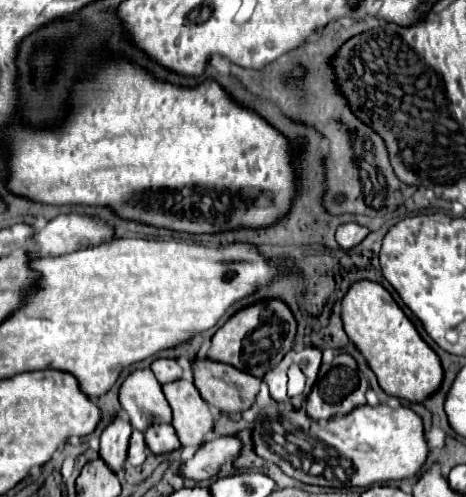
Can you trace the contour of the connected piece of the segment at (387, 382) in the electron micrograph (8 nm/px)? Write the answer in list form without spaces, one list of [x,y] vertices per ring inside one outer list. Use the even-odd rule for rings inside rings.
[[[374,281],[352,283],[342,299],[340,317],[348,339],[366,357],[378,377],[380,387],[394,397],[406,401],[424,401],[442,383],[442,365],[438,355],[422,341],[416,327],[396,305],[392,295]]]

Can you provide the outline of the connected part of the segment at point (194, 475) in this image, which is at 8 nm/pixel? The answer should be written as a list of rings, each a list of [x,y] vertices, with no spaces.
[[[232,435],[218,437],[204,447],[200,447],[188,461],[178,467],[178,473],[184,479],[202,481],[214,477],[224,463],[232,463],[240,453],[240,441]]]

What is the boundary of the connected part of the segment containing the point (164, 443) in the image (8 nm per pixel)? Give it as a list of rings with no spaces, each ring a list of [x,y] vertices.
[[[166,423],[150,425],[144,431],[144,439],[146,439],[146,445],[152,453],[170,453],[180,447],[180,441],[178,441],[174,427],[166,425]]]

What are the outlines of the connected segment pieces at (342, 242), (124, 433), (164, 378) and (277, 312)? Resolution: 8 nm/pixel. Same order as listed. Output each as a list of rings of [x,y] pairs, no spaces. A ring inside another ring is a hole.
[[[344,223],[344,225],[340,225],[338,231],[336,231],[336,243],[338,243],[342,249],[352,249],[352,247],[358,245],[368,233],[370,233],[370,229],[364,227],[364,225]]]
[[[118,413],[100,435],[100,457],[110,465],[112,471],[118,471],[126,461],[130,433],[130,421]]]
[[[156,359],[156,361],[152,361],[150,369],[156,375],[158,383],[170,383],[170,381],[182,377],[182,369],[178,367],[178,363],[174,359]]]
[[[264,299],[234,313],[212,337],[208,357],[224,361],[256,377],[264,377],[270,367],[276,367],[286,351],[292,347],[296,335],[296,319],[292,309],[282,299]]]

